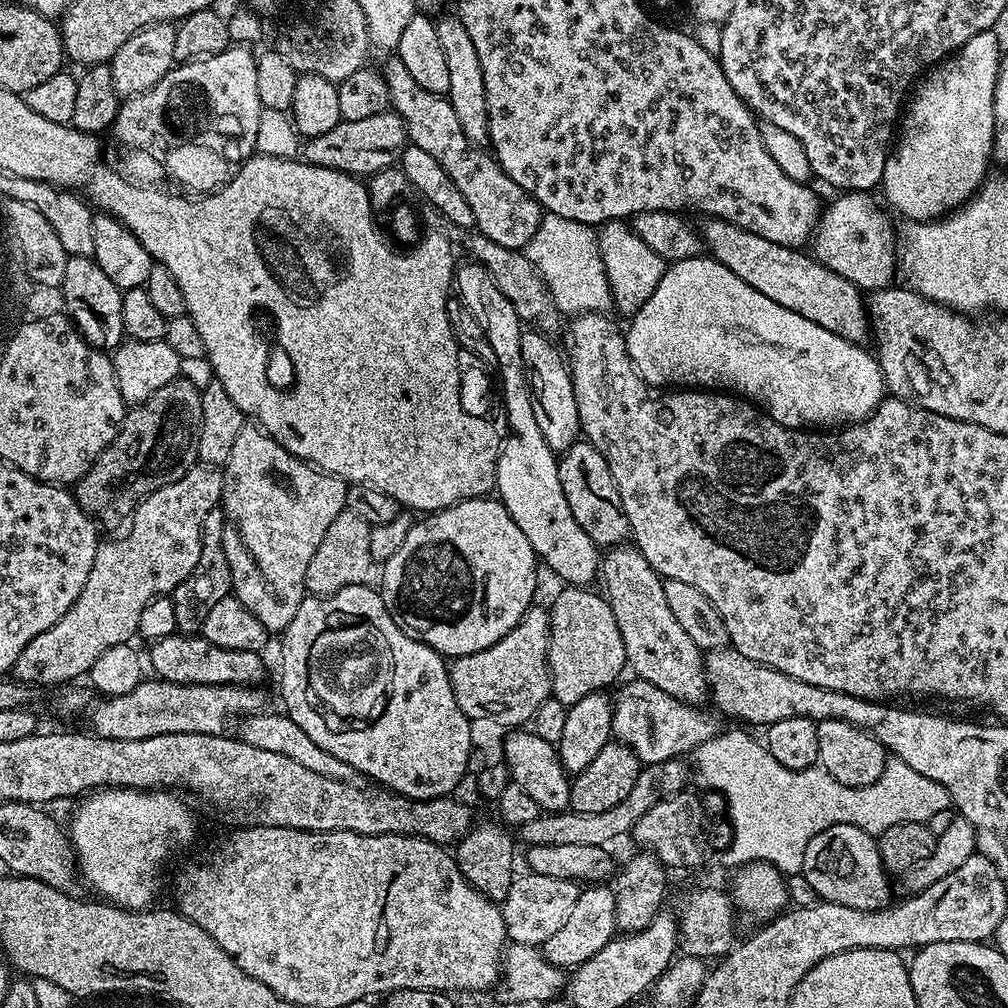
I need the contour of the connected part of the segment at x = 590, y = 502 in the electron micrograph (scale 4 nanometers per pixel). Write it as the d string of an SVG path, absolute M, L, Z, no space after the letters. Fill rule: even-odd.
M581 438L574 446L570 446L570 450L559 453L558 482L562 482L562 494L566 494L566 502L570 502L570 514L574 514L578 526L582 526L586 534L590 534L597 548L615 548L629 539L628 520L624 517L614 474L610 474L606 458L598 454L595 446Z

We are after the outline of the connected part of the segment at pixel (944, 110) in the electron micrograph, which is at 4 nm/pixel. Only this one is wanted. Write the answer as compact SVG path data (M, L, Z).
M995 31L974 34L957 52L929 67L928 77L926 72L911 93L882 181L885 198L909 221L939 220L949 215L967 204L989 175L988 164L993 163L994 82L1002 55L996 35Z

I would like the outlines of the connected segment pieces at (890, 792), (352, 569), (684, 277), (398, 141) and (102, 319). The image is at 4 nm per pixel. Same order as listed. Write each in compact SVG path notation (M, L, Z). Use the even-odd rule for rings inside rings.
M740 726L720 731L690 754L690 764L694 769L694 780L704 788L717 788L728 799L728 816L732 819L732 841L721 854L720 860L731 870L745 864L759 862L772 865L781 874L800 874L804 870L804 855L810 838L817 832L826 830L830 824L853 824L873 834L886 831L890 826L912 822L912 808L900 808L900 804L936 804L936 788L928 788L930 778L922 778L918 770L910 770L906 762L892 758L882 770L882 774L870 786L851 788L842 786L819 766L806 770L790 770L782 762L774 759L763 743L752 740L752 736Z
M345 510L330 522L330 530L326 530L322 542L318 542L318 550L314 550L314 558L310 558L306 566L304 591L314 596L329 596L346 586L365 583L372 571L370 525L358 518L358 514Z
M708 254L669 263L665 267L654 294L650 294L650 298L646 298L646 302L637 310L636 315L631 317L629 324L632 325L626 328L628 353L638 374L647 384L679 386L684 390L715 390L739 396L755 404L765 416L771 420L777 420L779 424L787 428L836 430L841 426L856 424L860 420L867 420L886 396L884 372L880 368L879 359L871 351L868 353L867 347L854 344L851 340L842 338L838 334L830 334L830 330L822 330L822 326L818 326L818 322L810 322L810 318L802 318L802 314L794 314L794 310L786 310L786 306L778 306L778 302L766 298L766 294L758 294L758 290L754 290L754 286L746 286L746 282L742 282L742 278L738 278L738 274L730 274L730 270L726 270L726 266L722 266Z
M389 110L373 114L371 118L362 118L359 122L341 120L338 126L326 130L326 134L307 137L302 144L302 159L306 164L348 172L357 178L370 178L384 168L393 167L408 143L408 132L402 118Z
M69 256L66 274L62 276L60 290L67 304L70 319L83 334L87 344L101 350L115 350L124 343L124 323L122 322L122 298L124 292L102 271L91 256Z

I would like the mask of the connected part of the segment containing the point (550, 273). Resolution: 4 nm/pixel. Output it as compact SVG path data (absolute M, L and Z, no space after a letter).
M551 214L541 215L540 225L530 238L526 255L544 280L552 303L561 313L607 313L613 307L612 287L600 253L600 237L593 225Z

